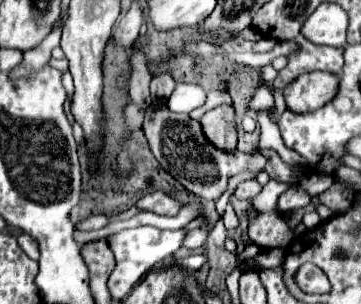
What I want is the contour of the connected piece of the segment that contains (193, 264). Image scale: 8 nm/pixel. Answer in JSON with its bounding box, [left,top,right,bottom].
[173,254,207,272]

